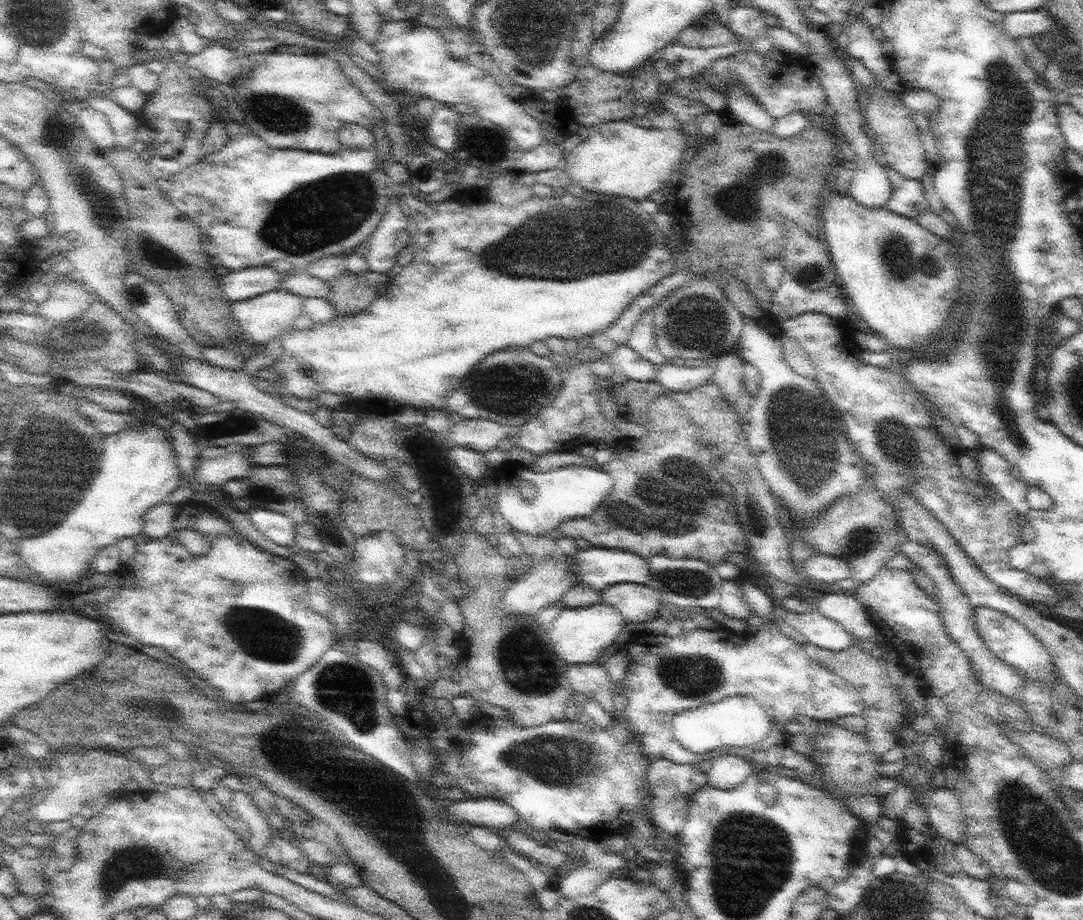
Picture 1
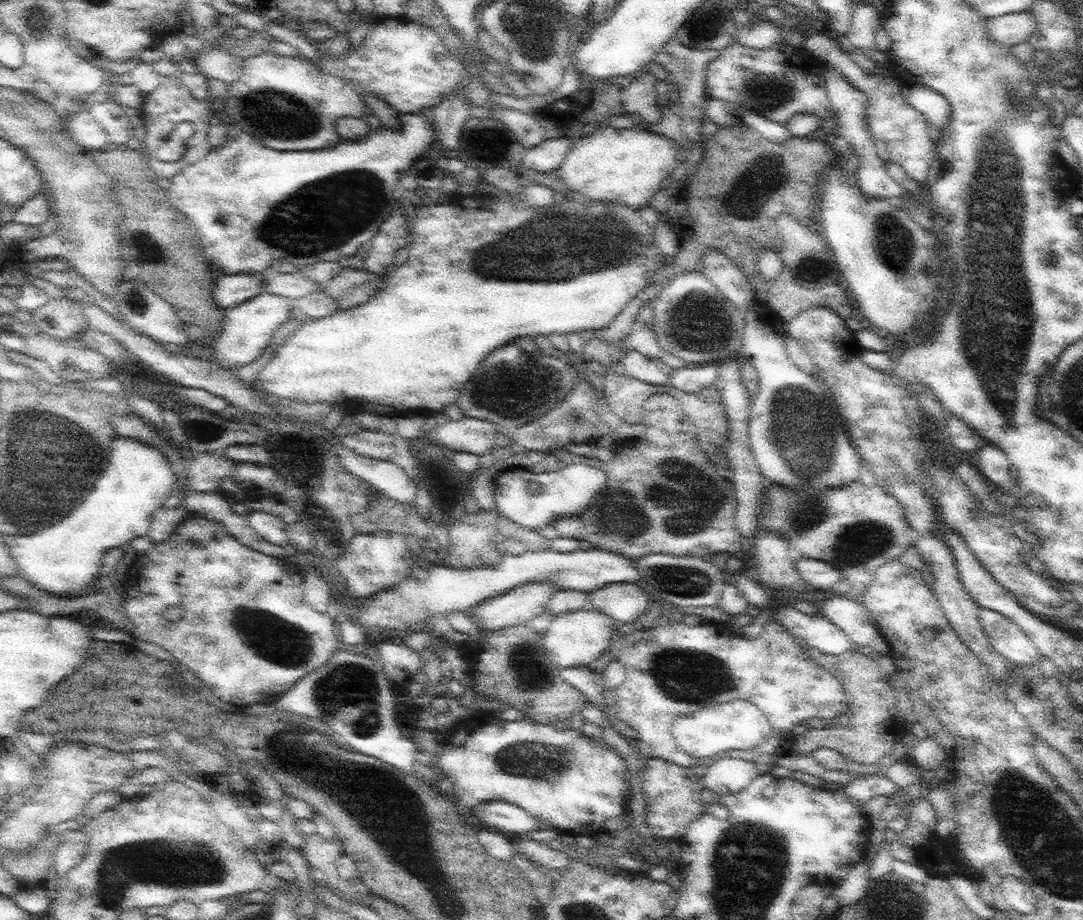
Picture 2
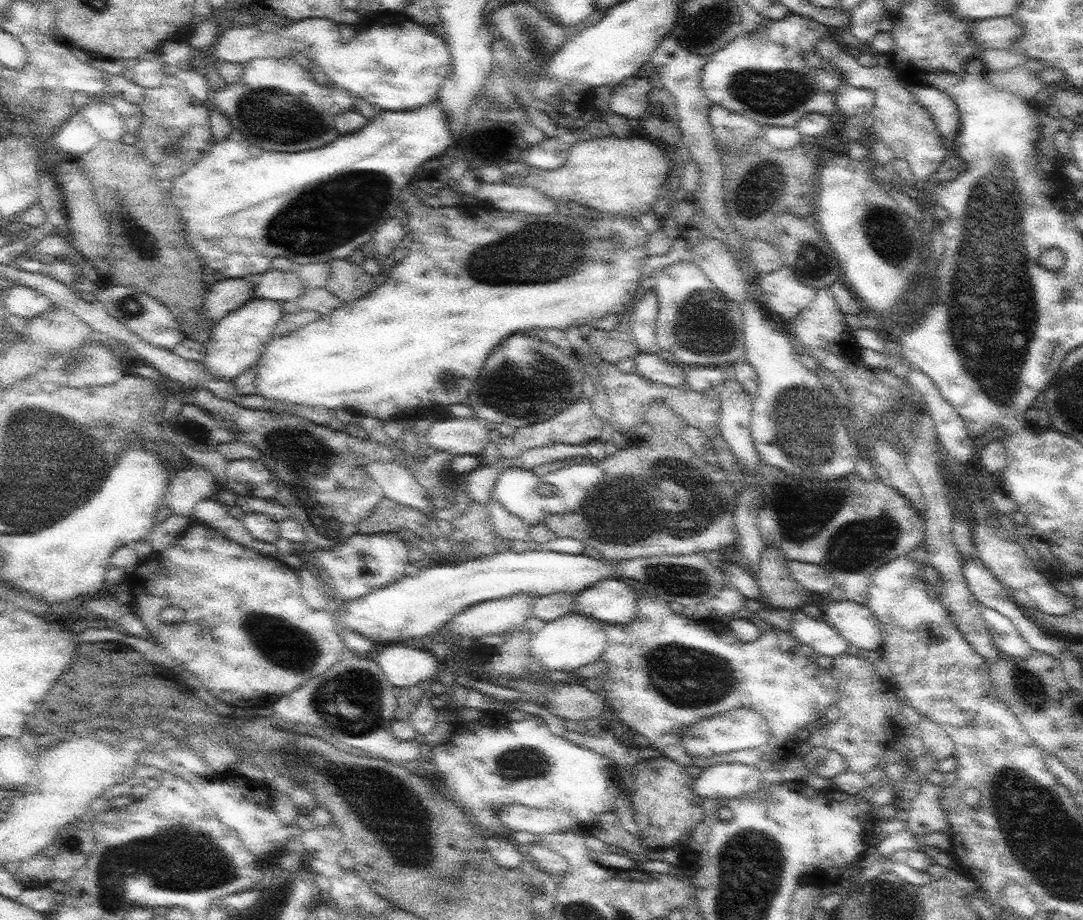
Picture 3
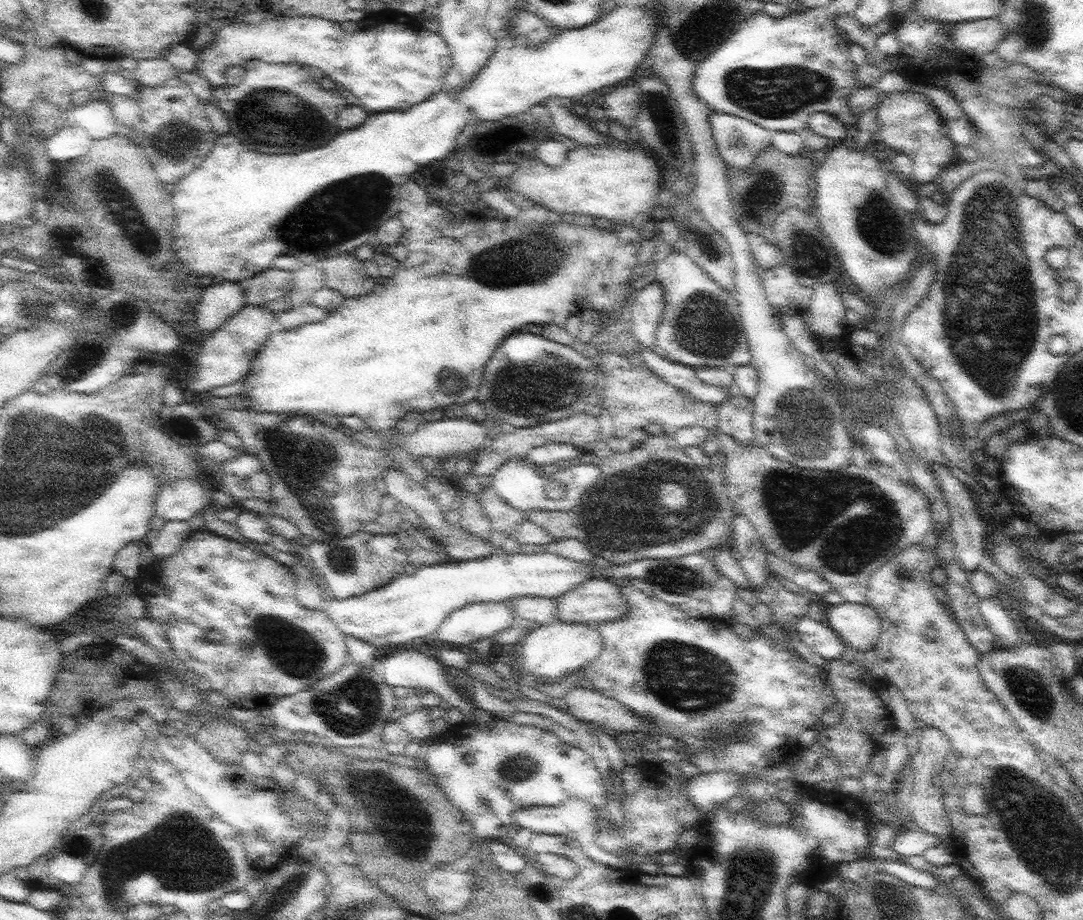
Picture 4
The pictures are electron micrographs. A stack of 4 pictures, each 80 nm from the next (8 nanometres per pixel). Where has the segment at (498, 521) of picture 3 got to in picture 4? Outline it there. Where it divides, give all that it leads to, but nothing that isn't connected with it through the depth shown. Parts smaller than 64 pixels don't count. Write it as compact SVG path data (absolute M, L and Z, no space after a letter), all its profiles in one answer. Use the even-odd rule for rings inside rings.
M489 484L480 494L478 494L480 504L484 512L490 519L492 529L498 532L504 532L506 536L513 534L515 530L527 518L524 512L516 510L502 498L492 485Z

